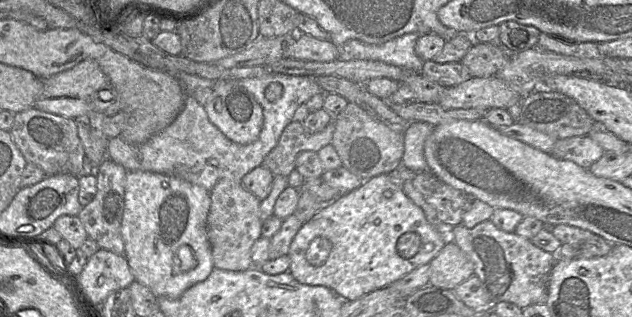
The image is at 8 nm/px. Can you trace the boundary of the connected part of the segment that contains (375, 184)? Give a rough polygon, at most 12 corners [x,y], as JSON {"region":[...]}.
{"region":[[388,174],[324,204],[289,272],[357,300],[448,236]]}

